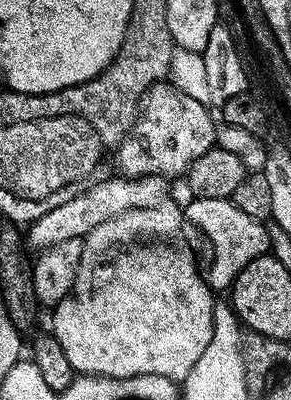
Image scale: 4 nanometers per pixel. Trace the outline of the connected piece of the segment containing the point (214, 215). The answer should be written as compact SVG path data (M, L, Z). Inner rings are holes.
M193 198L192 201L190 201L190 206L187 205L184 207L183 210L183 217L188 223L190 227L193 226L195 229L198 230L199 233L202 234L203 237L206 238L207 241L209 241L209 270L208 266L207 269L204 271L205 280L209 283L210 290L214 292L220 292L220 290L228 291L230 287L233 285L233 281L235 280L235 276L239 276L239 272L243 272L243 268L247 268L247 264L251 264L251 260L255 260L259 256L263 256L264 254L270 253L271 247L269 247L269 230L264 221L259 218L252 218L251 216L247 216L247 212L243 212L243 208L239 208L237 205L234 204L233 201L231 201L228 198L223 199L199 199L199 198Z

